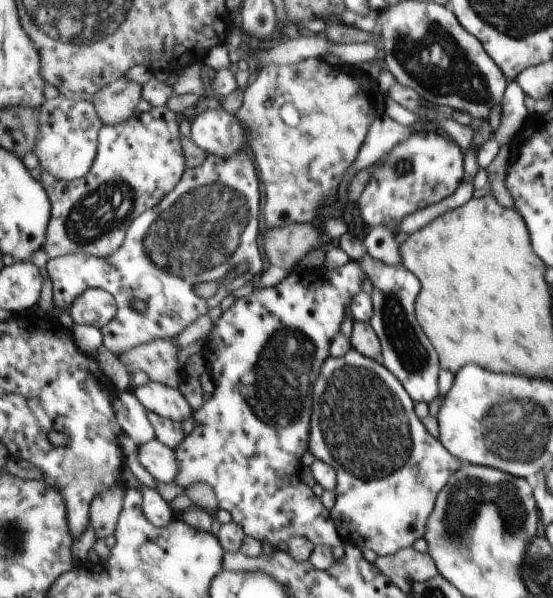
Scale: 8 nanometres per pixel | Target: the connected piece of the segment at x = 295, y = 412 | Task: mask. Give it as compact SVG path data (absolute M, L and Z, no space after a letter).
M350 260L337 268L322 269L322 275L310 277L312 281L304 281L302 275L294 272L274 287L267 288L257 282L250 294L236 299L222 313L214 322L212 333L204 339L204 358L211 366L214 392L202 409L194 411L193 430L176 449L181 469L174 484L184 489L198 482L212 485L219 508L231 514L232 521L244 528L246 536L268 540L275 547L302 536L308 536L316 546L334 547L343 543L329 509L302 481L300 473L302 457L310 450L313 391L321 375L322 362L330 355L340 329L342 305L346 307L353 301L366 278L361 265Z

